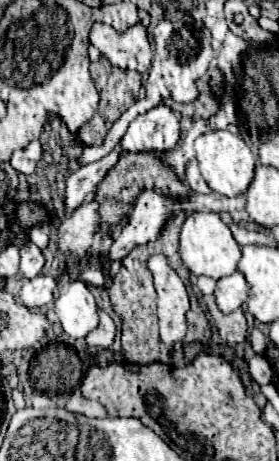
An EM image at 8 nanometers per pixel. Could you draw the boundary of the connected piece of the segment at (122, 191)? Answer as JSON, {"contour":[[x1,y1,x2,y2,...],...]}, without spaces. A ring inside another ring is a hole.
{"contour":[[122,151,118,163,106,173,106,177,98,183,96,193,94,193,94,201,98,203,98,215,100,215,100,229,106,235,112,235,114,227,132,211,136,197,140,195,140,191,144,189,154,189,160,191,162,195,170,197,170,199,187,198,195,195,188,186,184,185,172,170,168,167,160,155,156,153,130,153,130,151]]}

